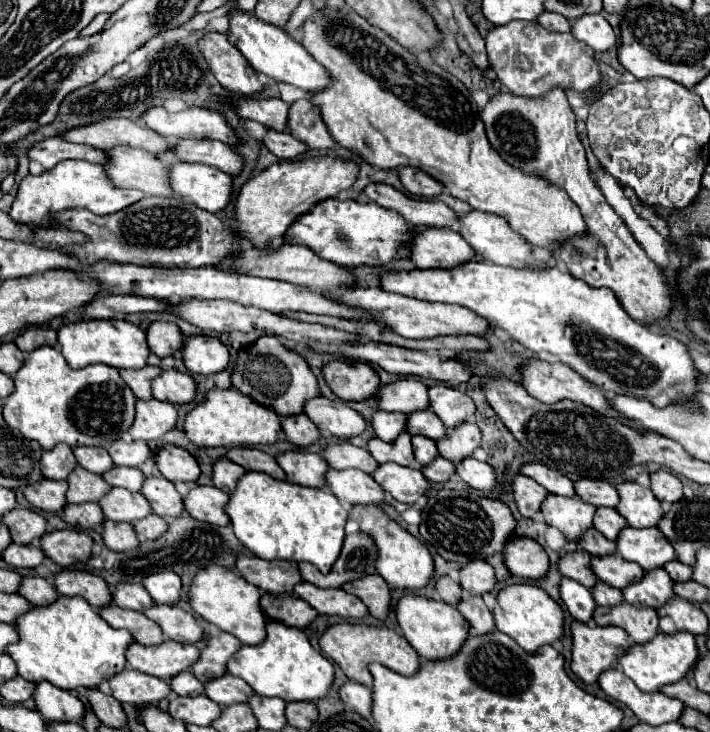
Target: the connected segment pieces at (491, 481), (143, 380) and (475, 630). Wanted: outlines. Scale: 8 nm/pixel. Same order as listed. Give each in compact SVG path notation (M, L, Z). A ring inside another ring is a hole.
M465 458L463 462L457 464L457 474L473 488L479 490L483 494L493 492L495 484L497 484L497 476L495 476L495 468L491 468L491 464L487 462L479 462L475 458Z
M145 366L141 370L121 370L121 376L139 400L151 400L151 380L161 376L161 372L157 366Z
M481 596L463 598L463 600L459 602L457 610L467 618L467 622L469 622L469 634L471 634L471 636L491 634L491 630L495 630L493 612L485 606L485 602L483 602Z

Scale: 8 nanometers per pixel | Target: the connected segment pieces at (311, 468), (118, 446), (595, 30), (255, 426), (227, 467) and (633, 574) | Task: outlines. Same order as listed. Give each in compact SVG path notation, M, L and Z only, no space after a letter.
M283 452L277 456L279 466L285 470L291 482L309 486L309 488L325 488L327 486L327 470L329 464L319 454L309 452Z
M127 438L115 440L107 450L117 466L141 466L153 456L151 448L145 442L141 440L127 442Z
M585 14L571 22L571 32L577 40L591 46L595 52L617 48L617 34L601 14Z
M209 390L207 398L197 404L185 418L187 438L205 448L233 448L233 446L257 446L257 444L275 444L281 432L281 418L273 408L255 404L249 396L231 390Z
M221 458L213 466L213 486L229 494L237 488L237 482L243 474L245 474L243 466L239 466L227 458Z
M617 552L609 554L609 556L595 556L591 560L591 566L593 566L595 576L601 582L615 586L619 590L627 588L633 582L643 580L643 570L639 568L639 564L631 564L631 562L623 560Z

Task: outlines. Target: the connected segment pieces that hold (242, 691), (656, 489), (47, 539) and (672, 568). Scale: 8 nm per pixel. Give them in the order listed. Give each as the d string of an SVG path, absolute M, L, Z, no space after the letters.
M227 674L227 676L207 682L205 694L221 706L231 706L231 704L247 704L251 694L255 694L255 692L251 686L245 684L245 680L239 680L237 676Z
M657 470L651 474L651 490L657 496L657 500L661 502L679 502L679 498L683 498L683 484L681 480L671 474L671 472L663 472Z
M53 530L41 538L41 548L53 562L69 568L93 556L93 538L77 530Z
M677 560L665 564L663 568L669 572L669 576L673 578L673 582L689 582L691 576L693 576L693 568L691 566L685 566L685 564L677 562Z

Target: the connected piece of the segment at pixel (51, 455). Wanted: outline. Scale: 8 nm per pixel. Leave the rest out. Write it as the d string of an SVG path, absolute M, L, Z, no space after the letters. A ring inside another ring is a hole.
M59 444L57 448L43 452L41 472L49 480L67 480L75 466L77 466L75 454L67 444Z

